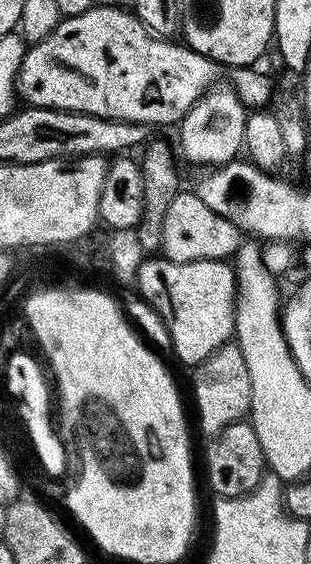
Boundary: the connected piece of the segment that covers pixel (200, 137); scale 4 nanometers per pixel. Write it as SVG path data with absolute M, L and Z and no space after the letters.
M229 85L214 86L181 119L181 151L193 163L224 165L234 162L245 146L244 127L247 108Z

